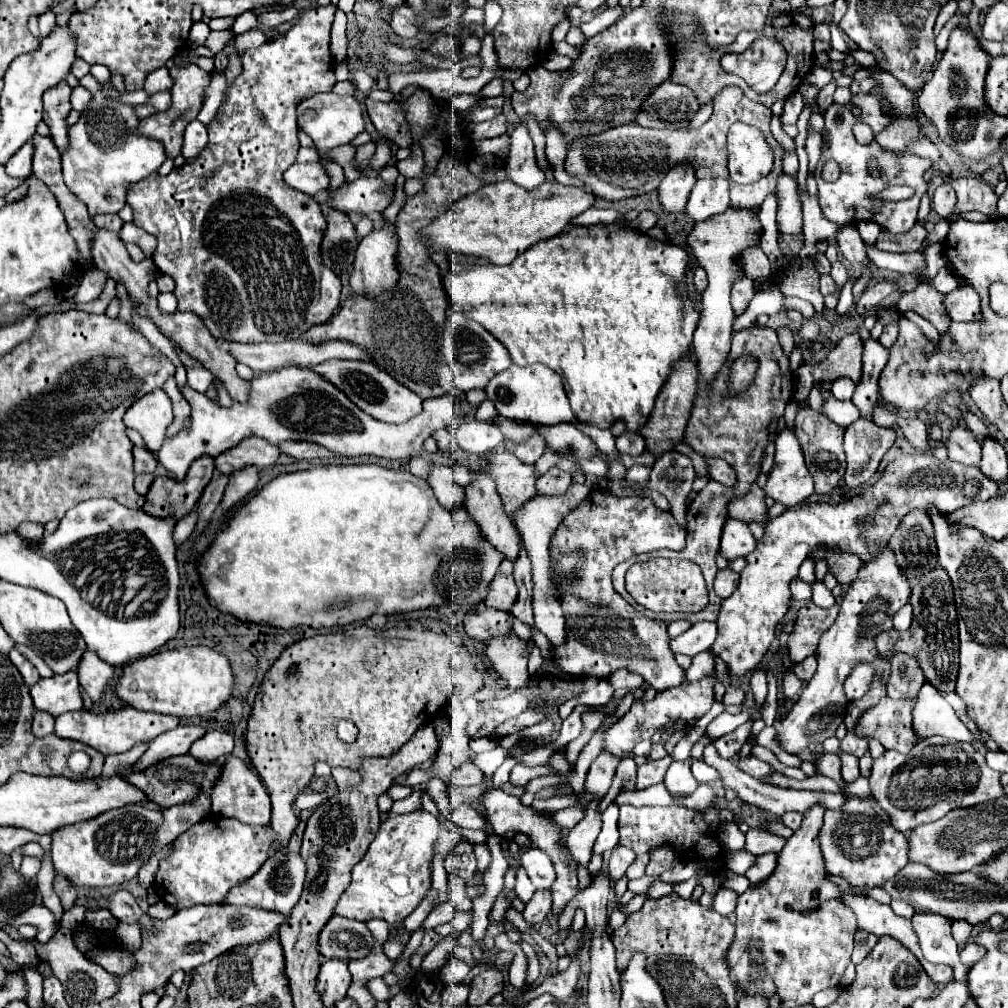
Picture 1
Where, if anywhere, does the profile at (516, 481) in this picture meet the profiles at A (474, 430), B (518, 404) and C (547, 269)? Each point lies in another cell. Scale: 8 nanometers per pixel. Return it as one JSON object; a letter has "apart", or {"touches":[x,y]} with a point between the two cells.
{"A":{"touches":[493,450]},"B":"apart","C":"apart"}

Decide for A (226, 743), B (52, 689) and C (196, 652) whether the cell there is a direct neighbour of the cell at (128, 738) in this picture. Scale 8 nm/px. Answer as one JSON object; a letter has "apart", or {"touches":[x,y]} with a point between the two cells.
{"A":"apart","B":{"touches":[68,711]},"C":{"touches":[152,711]}}

